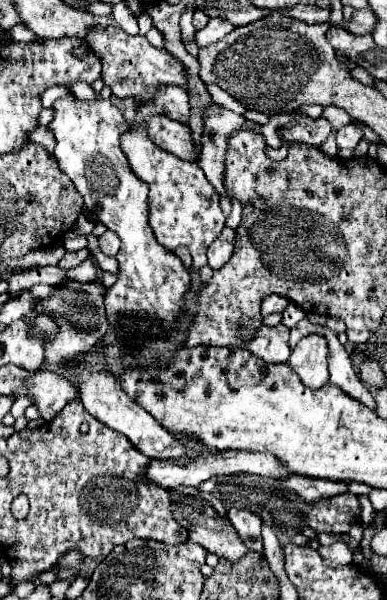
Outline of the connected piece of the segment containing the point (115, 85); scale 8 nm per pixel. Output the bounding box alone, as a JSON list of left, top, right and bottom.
[89,27,187,99]

